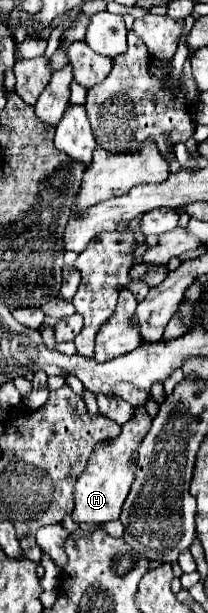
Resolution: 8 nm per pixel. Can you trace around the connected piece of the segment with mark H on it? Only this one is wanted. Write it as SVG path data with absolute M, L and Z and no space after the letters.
M135 410L135 418L127 422L127 426L121 426L123 432L115 442L107 442L103 446L95 448L95 454L91 454L91 462L87 464L85 474L77 480L75 486L75 510L71 514L73 522L85 524L85 522L111 522L117 520L123 508L123 502L129 494L129 488L135 480L135 462L137 462L137 448L151 428L151 418L143 410Z

